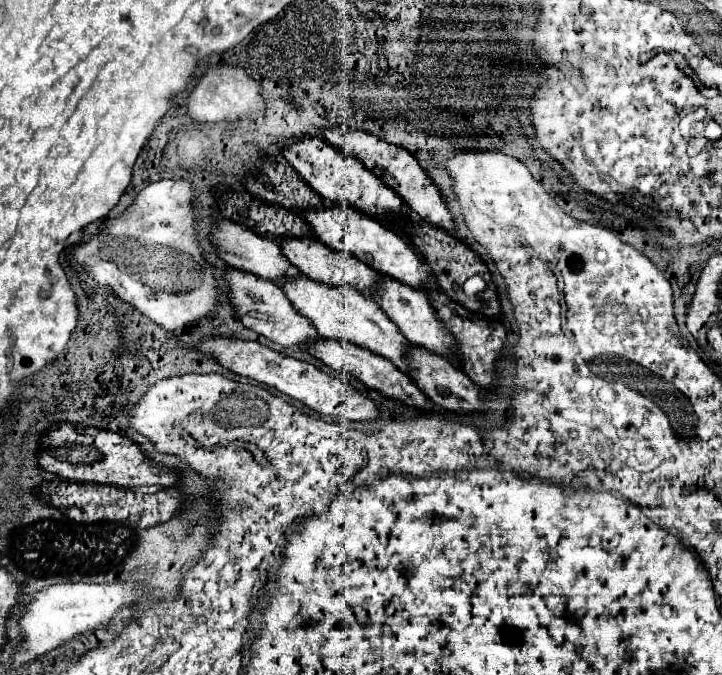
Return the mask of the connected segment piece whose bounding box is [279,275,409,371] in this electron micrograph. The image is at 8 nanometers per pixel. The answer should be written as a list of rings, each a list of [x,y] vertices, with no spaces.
[[[299,275],[299,279],[287,279],[287,283],[281,283],[279,287],[291,301],[293,309],[299,311],[303,317],[307,317],[317,329],[317,333],[323,335],[325,339],[337,337],[337,339],[359,343],[361,347],[367,347],[369,351],[383,355],[385,359],[395,363],[395,367],[399,367],[401,371],[407,371],[407,361],[403,359],[403,351],[405,351],[405,345],[409,345],[409,341],[399,333],[395,323],[391,323],[387,315],[379,311],[379,305],[369,297],[365,297],[355,287],[325,285],[325,283],[307,279],[305,275]]]

